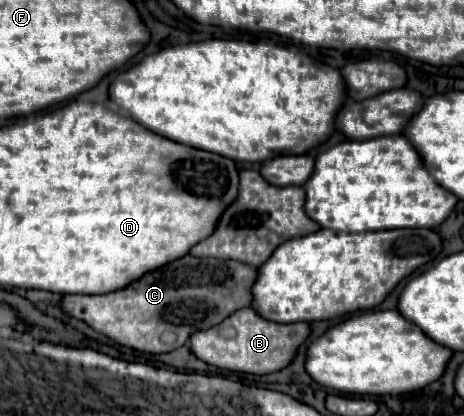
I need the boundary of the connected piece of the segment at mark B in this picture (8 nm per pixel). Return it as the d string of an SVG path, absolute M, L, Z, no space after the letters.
M244 307L236 313L232 313L232 317L228 317L228 321L222 321L220 325L212 327L212 329L190 335L188 347L198 359L202 359L204 363L214 365L218 369L266 375L266 373L284 369L292 361L298 345L308 337L308 333L310 333L308 323L282 325L282 323L262 319L252 307Z

